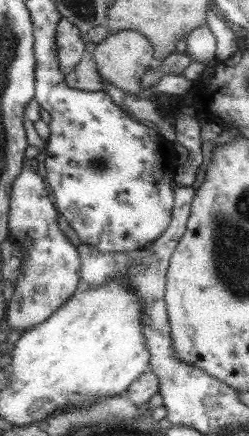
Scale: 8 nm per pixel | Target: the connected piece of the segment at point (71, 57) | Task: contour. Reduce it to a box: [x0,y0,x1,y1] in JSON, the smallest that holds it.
[56,18,89,75]

